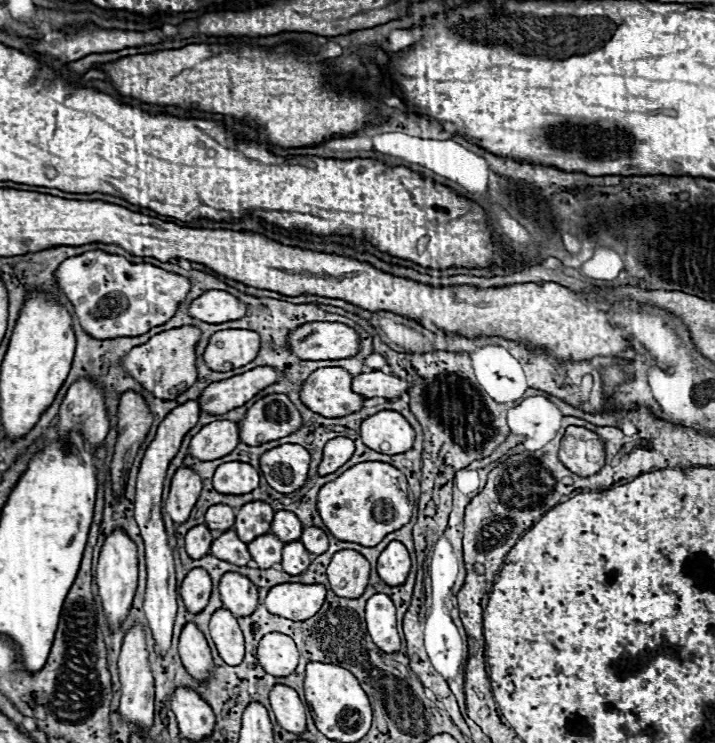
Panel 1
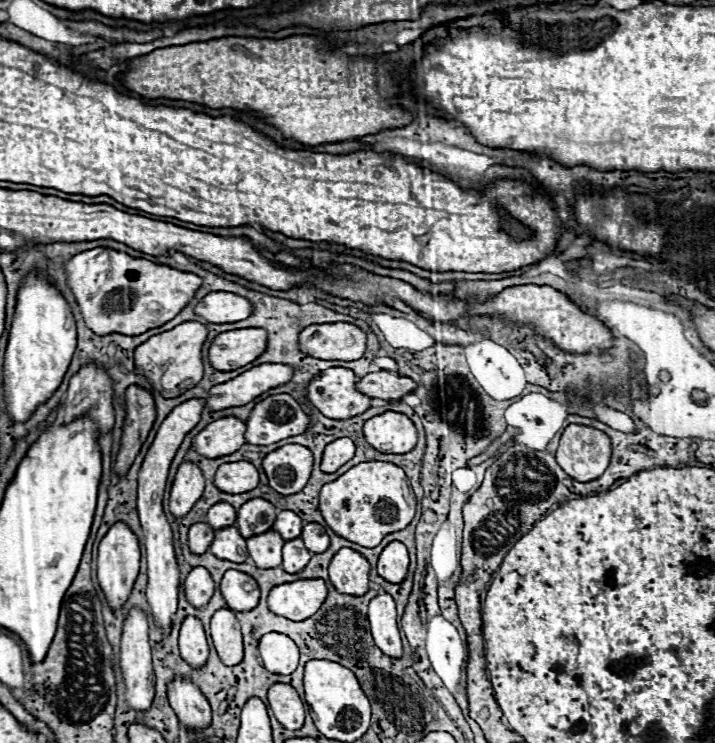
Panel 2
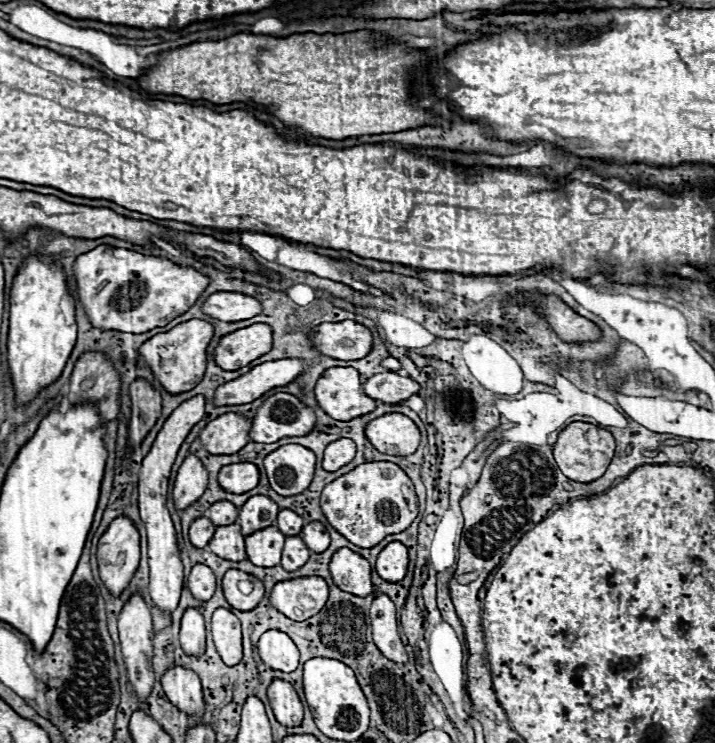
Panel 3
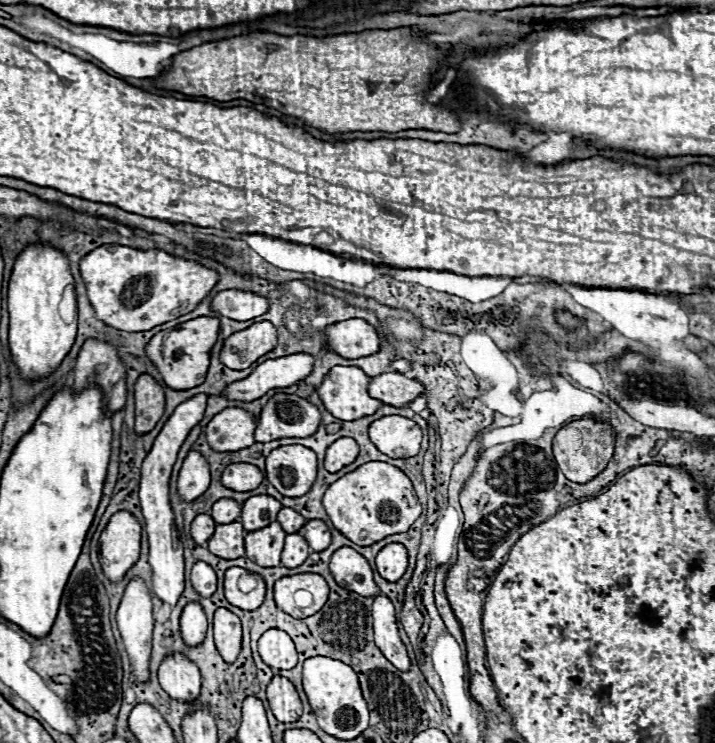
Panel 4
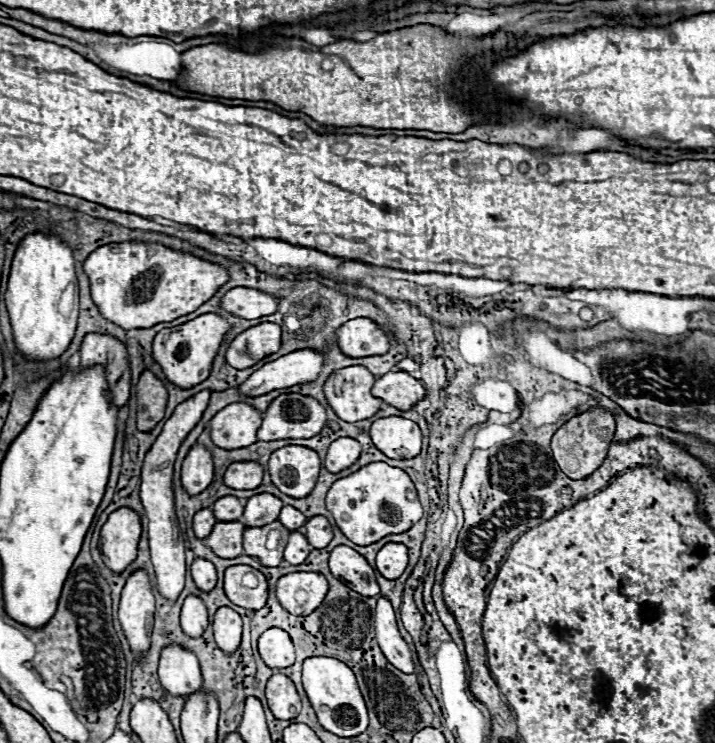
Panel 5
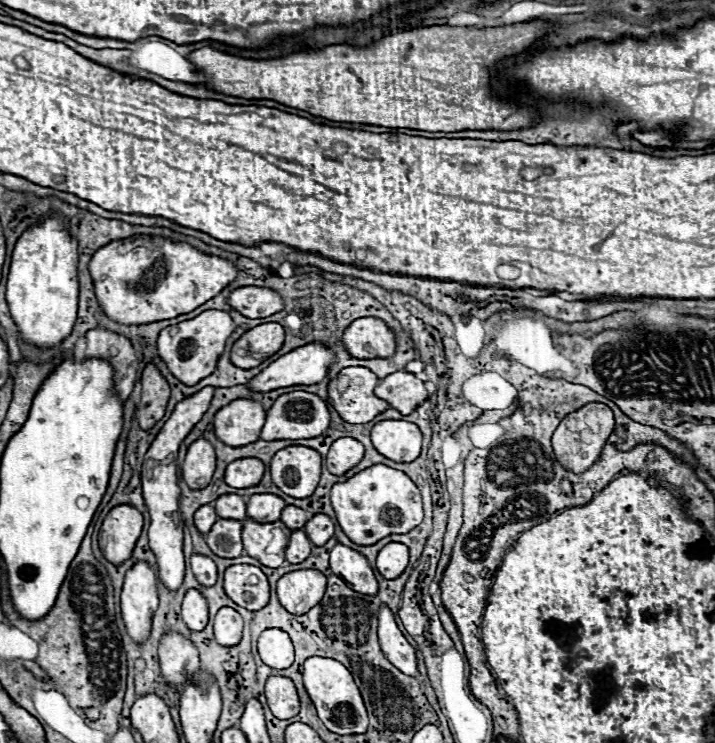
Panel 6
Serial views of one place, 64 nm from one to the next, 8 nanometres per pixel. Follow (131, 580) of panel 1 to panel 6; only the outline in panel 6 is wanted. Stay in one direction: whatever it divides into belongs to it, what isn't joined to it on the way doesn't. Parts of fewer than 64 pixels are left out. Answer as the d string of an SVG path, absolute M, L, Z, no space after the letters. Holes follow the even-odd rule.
M120 504L110 510L102 522L98 538L100 550L108 562L120 566L132 556L136 540L142 532L142 522L142 514L128 504Z

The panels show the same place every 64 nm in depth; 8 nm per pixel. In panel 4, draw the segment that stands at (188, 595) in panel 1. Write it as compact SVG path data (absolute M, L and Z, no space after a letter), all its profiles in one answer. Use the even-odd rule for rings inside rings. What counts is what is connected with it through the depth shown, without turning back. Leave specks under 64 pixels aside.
M196 562L194 564L192 574L190 574L190 580L192 580L194 590L202 598L208 598L208 596L212 596L216 592L216 574L214 574L212 566L206 564L206 562Z

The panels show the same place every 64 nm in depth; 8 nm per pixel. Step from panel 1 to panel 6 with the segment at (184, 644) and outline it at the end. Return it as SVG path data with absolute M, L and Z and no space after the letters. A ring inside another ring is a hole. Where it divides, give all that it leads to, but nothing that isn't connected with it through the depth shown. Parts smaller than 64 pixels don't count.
M188 590L182 602L182 620L192 632L200 632L208 624L208 602L198 590Z

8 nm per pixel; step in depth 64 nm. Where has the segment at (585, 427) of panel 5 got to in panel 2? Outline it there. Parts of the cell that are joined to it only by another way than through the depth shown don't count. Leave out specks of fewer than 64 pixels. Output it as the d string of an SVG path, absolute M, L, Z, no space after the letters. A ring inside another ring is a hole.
M570 424L560 438L556 460L572 478L590 482L602 476L602 472L608 468L610 454L610 438L604 432L580 424Z

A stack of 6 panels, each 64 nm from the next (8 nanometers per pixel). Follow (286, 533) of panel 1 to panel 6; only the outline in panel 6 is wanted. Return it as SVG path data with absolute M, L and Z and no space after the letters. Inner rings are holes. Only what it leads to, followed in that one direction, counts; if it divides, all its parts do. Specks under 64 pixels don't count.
M286 506L286 508L282 510L282 518L280 518L280 520L286 524L286 528L290 528L290 530L300 530L300 528L306 524L308 518L310 518L308 512L304 512L304 510L296 508L296 506Z

